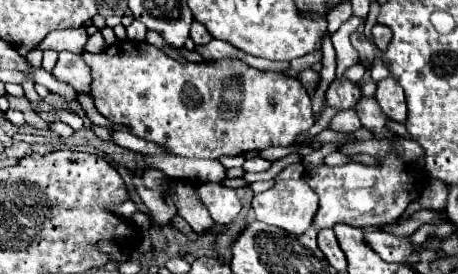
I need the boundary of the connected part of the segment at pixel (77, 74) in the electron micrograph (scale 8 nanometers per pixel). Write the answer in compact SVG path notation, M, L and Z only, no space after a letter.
M61 52L57 66L53 68L53 76L61 82L71 84L77 92L89 92L91 90L91 70L83 62L81 54Z

